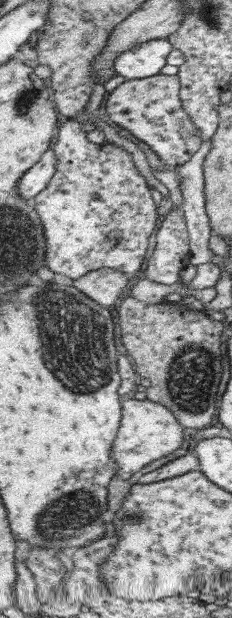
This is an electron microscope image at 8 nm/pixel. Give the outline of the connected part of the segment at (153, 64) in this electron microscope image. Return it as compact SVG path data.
M156 39L132 47L116 57L114 68L126 79L155 77L162 72L174 50L169 39Z

